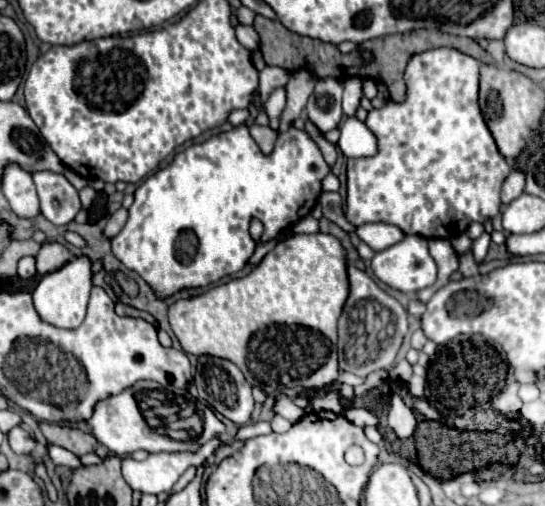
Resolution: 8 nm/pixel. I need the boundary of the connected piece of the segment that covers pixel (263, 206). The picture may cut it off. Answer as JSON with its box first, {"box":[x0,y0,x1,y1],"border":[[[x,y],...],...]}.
{"box":[111,125,331,297],"border":[[[247,125],[233,127],[231,131],[213,135],[213,141],[207,139],[205,143],[191,145],[191,147],[179,151],[179,153],[171,159],[171,163],[169,163],[167,167],[163,167],[163,169],[159,169],[157,173],[149,175],[149,177],[137,187],[137,191],[135,191],[135,201],[133,201],[133,205],[129,207],[129,219],[127,219],[125,227],[119,231],[119,235],[115,235],[115,237],[111,239],[113,253],[115,253],[115,257],[117,257],[127,269],[139,273],[139,275],[153,287],[153,291],[155,291],[159,297],[169,297],[171,293],[175,293],[175,291],[179,291],[179,289],[183,289],[183,287],[205,287],[205,285],[209,285],[209,283],[213,283],[213,281],[217,281],[217,279],[221,279],[221,277],[225,277],[225,275],[231,275],[231,273],[241,271],[241,269],[247,265],[251,253],[255,251],[255,239],[253,239],[251,233],[249,233],[249,225],[251,225],[253,219],[259,219],[259,221],[263,223],[263,227],[265,227],[265,229],[263,229],[263,235],[261,235],[261,241],[271,241],[277,233],[281,233],[283,229],[289,229],[295,221],[299,221],[299,219],[303,219],[305,215],[309,215],[311,209],[313,209],[315,203],[317,203],[319,193],[321,193],[321,181],[323,181],[323,177],[325,177],[329,171],[331,171],[331,169],[329,169],[329,165],[325,163],[325,159],[323,159],[319,147],[317,147],[315,141],[313,141],[305,131],[301,131],[301,129],[289,127],[285,133],[281,133],[281,135],[277,137],[277,143],[275,143],[273,153],[271,153],[271,155],[263,155],[263,153],[259,151],[257,143],[251,139]]]}

